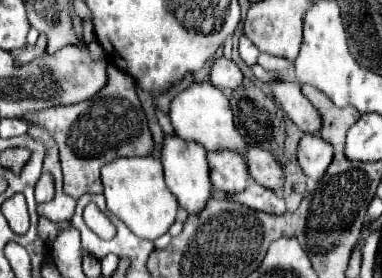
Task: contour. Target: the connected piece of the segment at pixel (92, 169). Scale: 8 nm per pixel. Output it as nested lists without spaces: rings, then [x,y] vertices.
[[[111,64],[107,68],[107,84],[101,90],[101,106],[97,94],[79,104],[47,108],[43,112],[33,112],[23,118],[43,126],[57,140],[59,158],[63,166],[63,192],[71,198],[81,198],[83,194],[91,194],[91,192],[93,194],[103,192],[99,170],[107,162],[113,162],[115,158],[123,158],[123,156],[127,158],[149,156],[155,148],[147,118],[143,128],[143,108],[141,102],[137,100],[135,82],[123,70]]]

